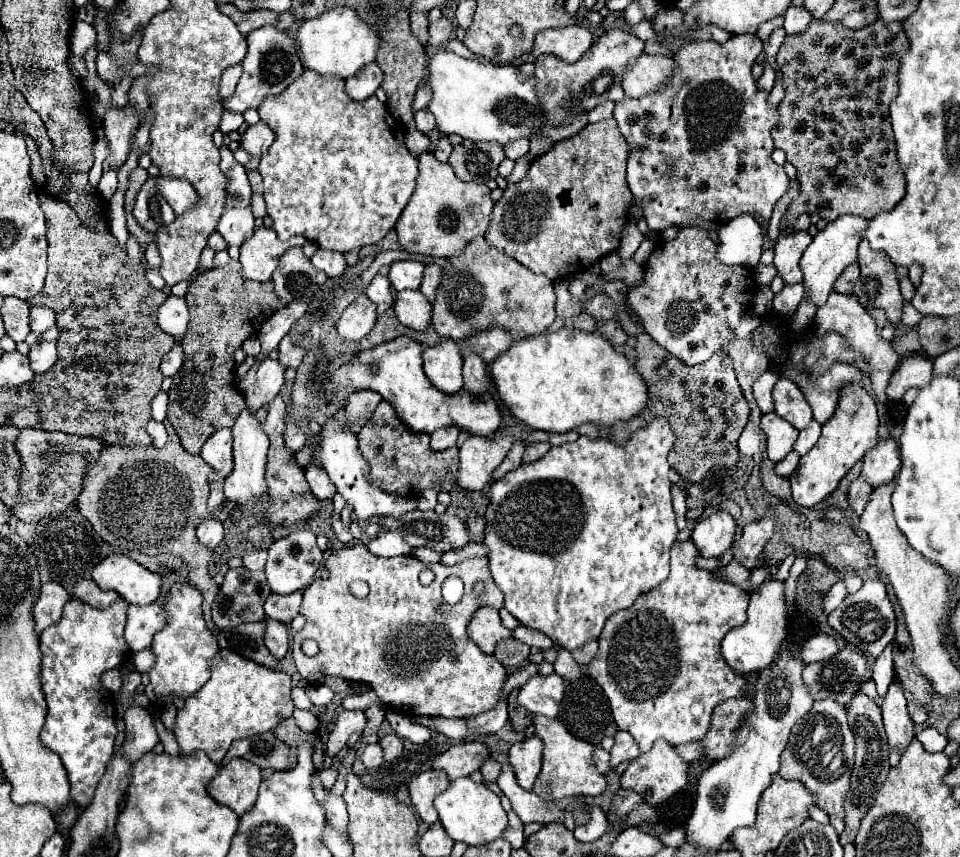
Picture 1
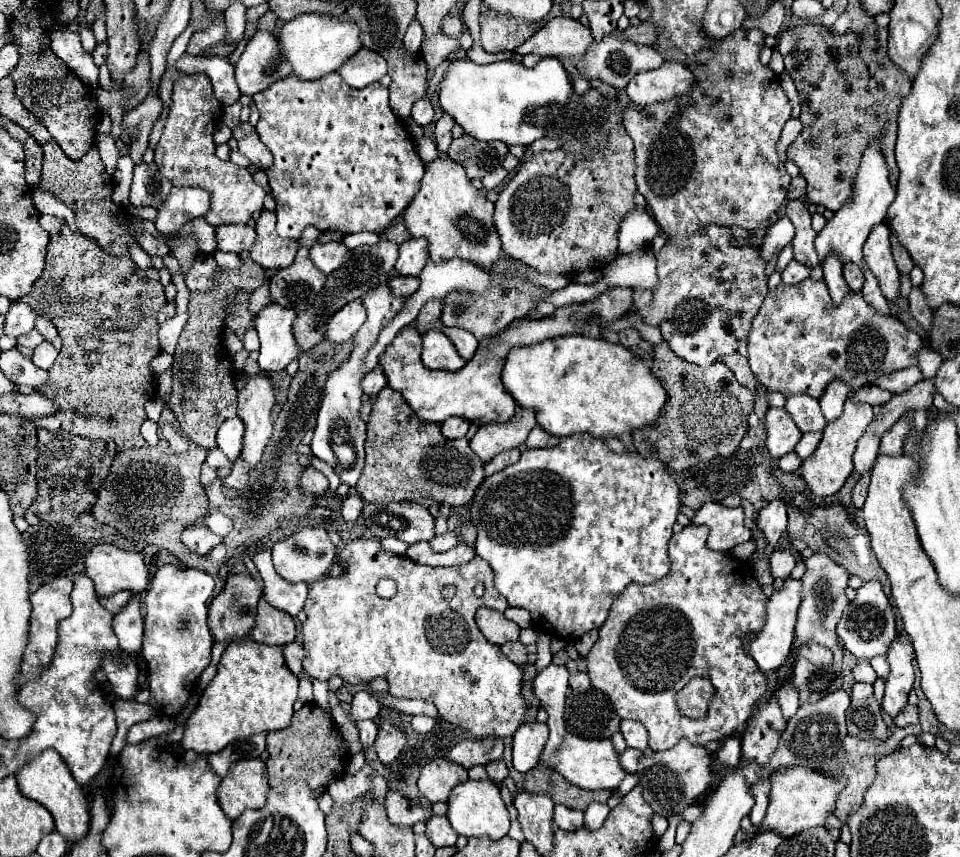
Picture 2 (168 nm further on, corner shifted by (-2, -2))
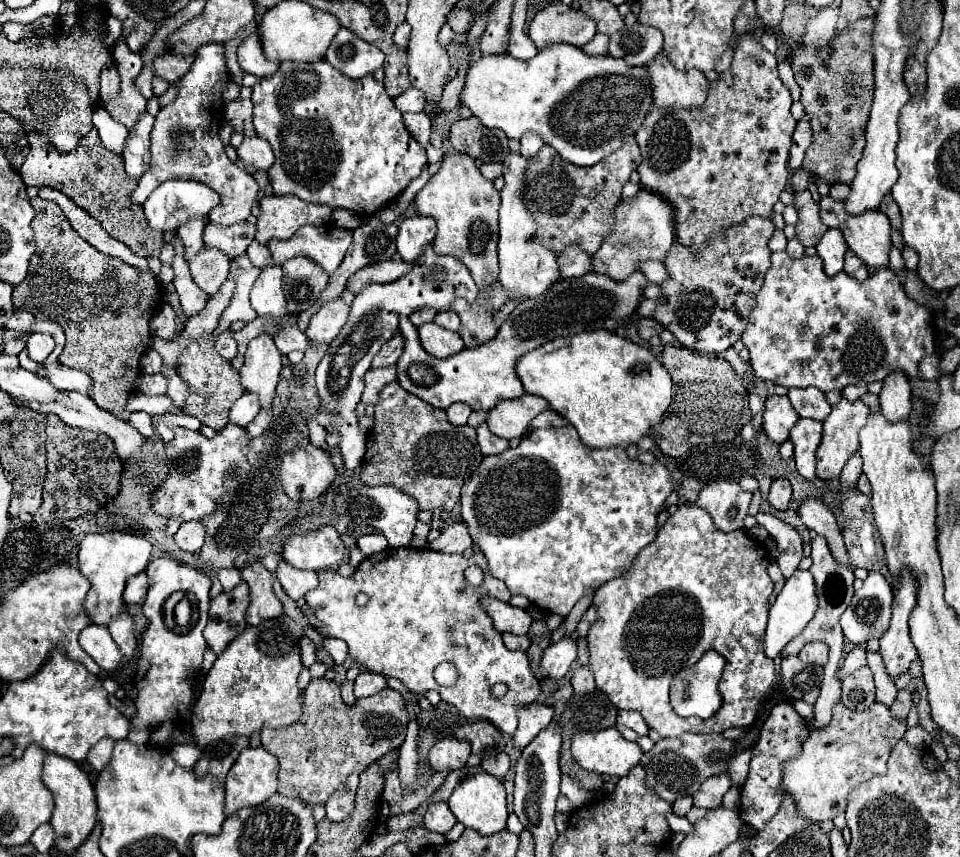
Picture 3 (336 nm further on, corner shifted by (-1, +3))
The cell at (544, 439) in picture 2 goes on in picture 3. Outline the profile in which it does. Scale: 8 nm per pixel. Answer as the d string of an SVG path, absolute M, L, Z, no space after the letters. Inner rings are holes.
M547 408L547 410L543 410L539 416L533 418L531 428L543 428L543 426L567 426L567 424L569 424L569 422L567 422L563 416L559 416L555 410Z

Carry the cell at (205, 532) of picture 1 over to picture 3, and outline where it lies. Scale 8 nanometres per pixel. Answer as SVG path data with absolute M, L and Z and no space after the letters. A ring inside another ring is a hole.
M199 520L183 522L179 526L177 534L175 534L175 542L185 552L197 552L197 550L201 550L203 540L205 540L205 530L203 530L203 524Z

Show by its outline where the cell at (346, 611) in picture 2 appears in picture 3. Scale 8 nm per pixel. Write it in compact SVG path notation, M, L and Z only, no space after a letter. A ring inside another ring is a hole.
M385 548L379 554L369 556L361 566L355 570L351 578L343 578L337 574L337 570L327 570L319 572L319 586L311 590L305 600L309 608L317 616L315 630L333 636L333 638L343 638L349 646L349 654L367 670L385 674L385 676L395 676L405 682L405 686L417 694L425 690L437 690L441 698L469 718L469 720L489 720L493 722L503 734L513 736L517 730L517 704L529 704L537 700L541 694L541 682L529 668L529 658L527 652L521 650L507 650L501 634L491 626L491 618L487 612L481 608L479 600L487 594L509 594L507 586L501 580L495 580L495 576L489 574L487 558L481 552L475 552L471 558L465 558L461 554L443 554L435 552L429 548ZM469 566L479 566L485 572L485 580L481 586L471 586L467 584L463 572ZM357 592L365 592L369 596L367 606L357 606L355 596ZM441 662L453 662L459 670L459 680L455 686L445 688L439 686L433 678L433 670ZM503 682L507 684L507 694L499 700L491 696L491 686Z

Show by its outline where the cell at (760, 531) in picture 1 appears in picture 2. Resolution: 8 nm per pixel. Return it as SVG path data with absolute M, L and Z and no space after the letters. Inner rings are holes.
M772 501L768 505L764 505L758 513L758 519L756 519L756 525L758 529L764 533L766 541L774 541L778 543L782 533L786 531L786 505L784 501Z

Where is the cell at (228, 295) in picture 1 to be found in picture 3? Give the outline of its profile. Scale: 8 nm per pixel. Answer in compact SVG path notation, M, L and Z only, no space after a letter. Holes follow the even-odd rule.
M211 336L195 340L187 346L187 350L181 354L177 374L189 384L189 398L185 400L185 414L199 418L201 424L211 426L213 430L223 430L229 422L229 410L237 398L245 392L239 380L239 370L225 358L221 358L211 342Z

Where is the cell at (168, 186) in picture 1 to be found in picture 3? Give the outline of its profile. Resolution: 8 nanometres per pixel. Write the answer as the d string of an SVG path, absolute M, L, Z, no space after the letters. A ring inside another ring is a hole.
M167 180L151 192L151 196L143 204L143 210L151 228L161 232L175 232L181 224L185 224L191 218L207 218L209 210L213 210L219 202L219 194L207 184L191 180Z

